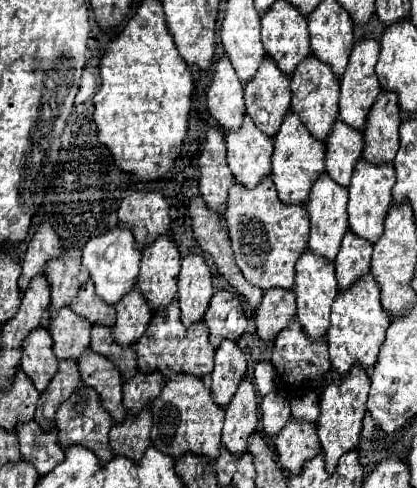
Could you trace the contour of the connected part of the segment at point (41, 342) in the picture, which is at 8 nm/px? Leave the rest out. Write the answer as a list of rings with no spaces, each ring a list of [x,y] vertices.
[[[45,327],[33,329],[21,347],[21,369],[29,373],[35,387],[43,391],[57,371],[57,357],[53,353],[53,339]]]

